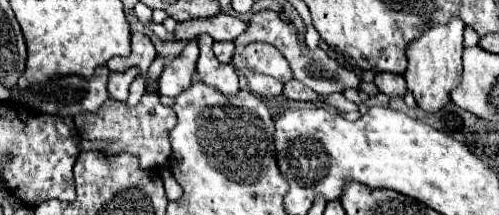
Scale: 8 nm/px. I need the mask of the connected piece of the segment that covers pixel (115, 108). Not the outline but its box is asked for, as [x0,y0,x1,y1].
[74,93,176,169]

